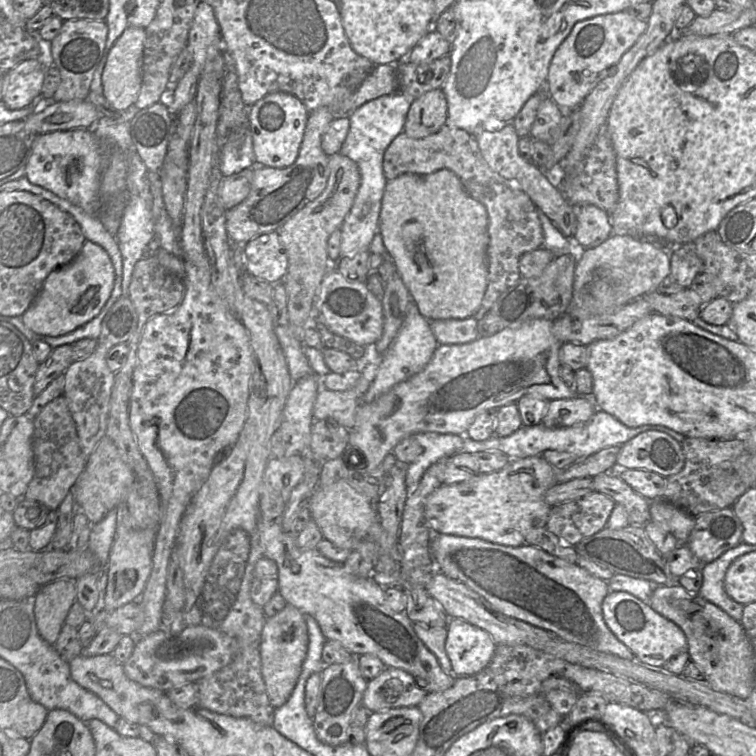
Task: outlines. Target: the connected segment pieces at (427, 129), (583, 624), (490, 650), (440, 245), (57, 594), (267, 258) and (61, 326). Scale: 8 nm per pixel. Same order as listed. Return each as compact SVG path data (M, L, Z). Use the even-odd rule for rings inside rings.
M442 88L416 98L408 111L404 132L411 138L425 138L447 123L448 104Z
M433 534L430 545L432 569L465 584L483 597L504 616L523 621L552 633L563 641L612 654L625 660L635 660L632 651L607 627L602 615L602 603L610 592L608 583L574 563L552 556L530 545L504 546L480 538Z
M460 618L450 619L447 630L445 651L454 676L473 676L489 665L497 644L486 631Z
M449 169L428 175L405 173L386 184L379 218L379 232L390 259L427 320L464 319L479 310L488 284L488 212Z
M60 578L50 582L41 587L32 600L37 630L43 640L54 645L65 623L69 609L76 601L75 580Z
M277 232L258 235L242 246L245 270L271 284L284 281L288 268L286 249Z
M85 240L70 263L49 273L21 319L28 329L39 335L58 337L68 334L100 312L111 294L114 279L114 268L107 252L98 244Z

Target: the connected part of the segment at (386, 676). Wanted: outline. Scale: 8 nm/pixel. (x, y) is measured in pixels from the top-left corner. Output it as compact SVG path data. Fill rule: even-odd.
M385 668L368 681L362 705L369 713L418 706L427 694L408 672L398 668Z

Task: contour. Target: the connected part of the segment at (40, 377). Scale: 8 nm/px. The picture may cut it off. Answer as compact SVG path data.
M61 345L54 348L49 357L39 364L33 386L34 396L43 392L60 374L65 373L72 362L71 345Z

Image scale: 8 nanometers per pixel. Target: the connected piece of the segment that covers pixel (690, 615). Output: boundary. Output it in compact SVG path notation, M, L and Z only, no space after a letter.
M677 583L657 586L649 606L682 629L691 661L702 669L706 683L713 690L741 700L747 700L755 691L754 650L740 622L702 598L699 593L689 593Z

